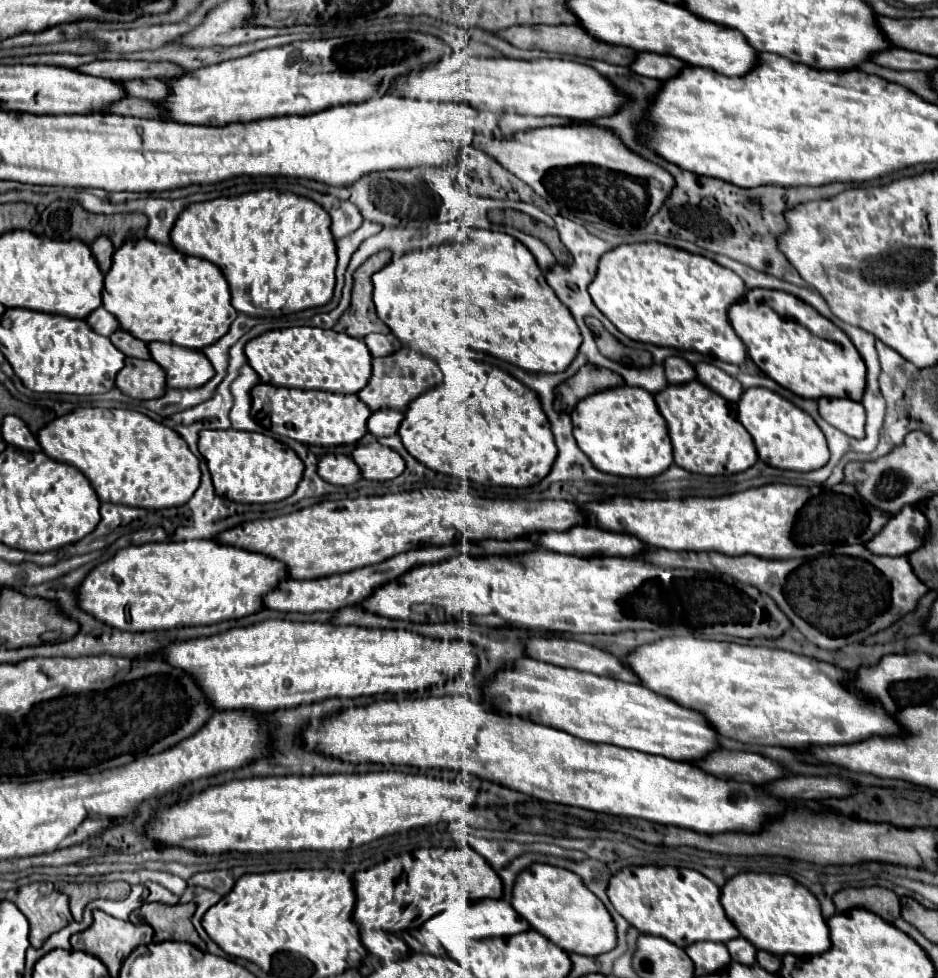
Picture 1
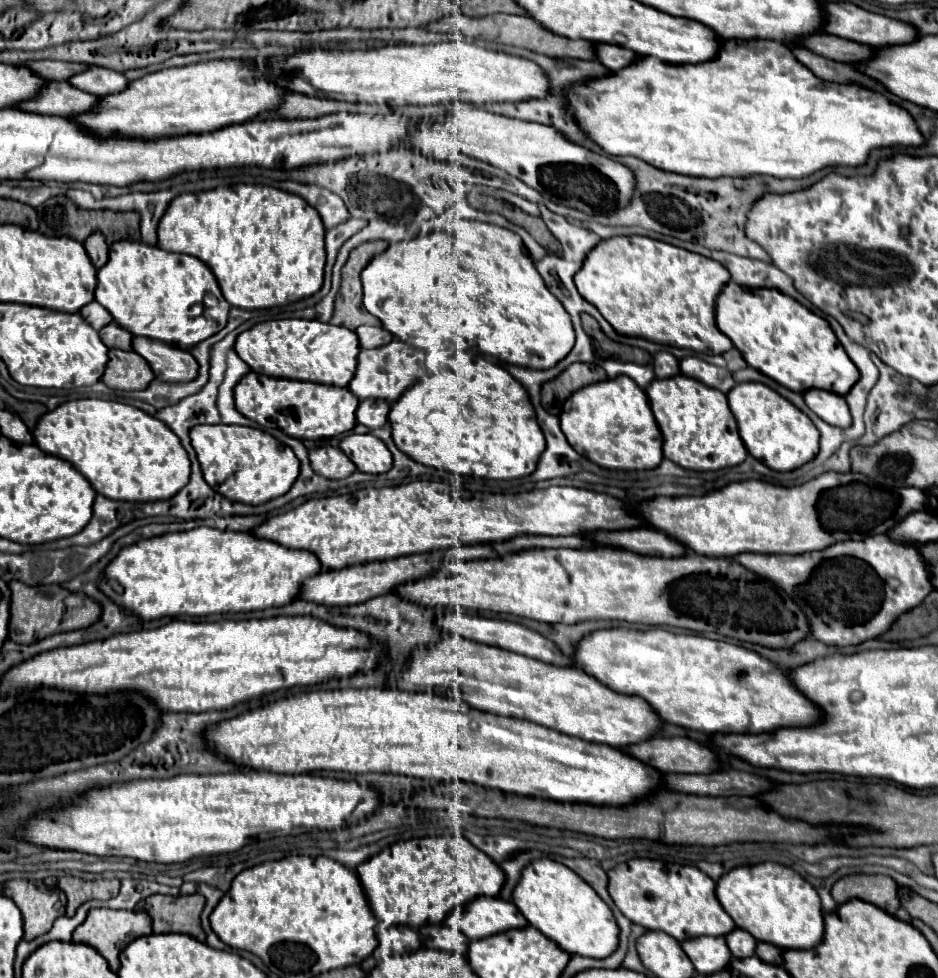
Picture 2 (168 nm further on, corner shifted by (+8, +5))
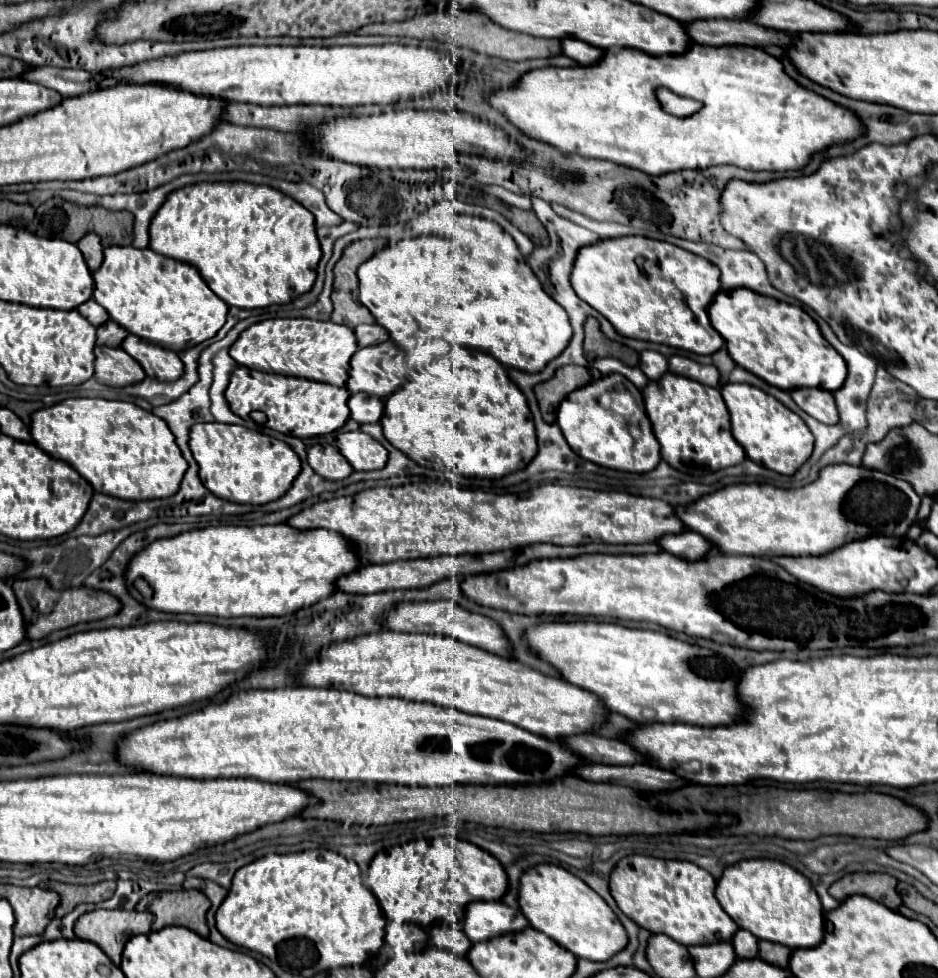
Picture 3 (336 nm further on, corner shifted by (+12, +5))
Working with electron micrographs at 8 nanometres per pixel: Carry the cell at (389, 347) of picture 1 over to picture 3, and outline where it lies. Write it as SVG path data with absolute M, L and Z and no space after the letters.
M362 324L358 326L356 330L356 338L358 338L358 346L364 348L364 346L374 346L374 344L380 344L380 342L386 342L388 340L388 332L384 328L380 328L378 324Z

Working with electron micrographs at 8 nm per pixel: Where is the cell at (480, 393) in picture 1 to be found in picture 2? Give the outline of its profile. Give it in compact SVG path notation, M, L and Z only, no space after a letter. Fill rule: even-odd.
M460 350L426 352L426 376L424 380L418 380L412 388L408 388L408 392L404 392L404 396L400 396L400 400L392 404L390 426L396 446L404 454L412 456L412 460L432 468L462 474L462 478L478 476L492 480L514 480L528 476L536 470L540 454L546 448L544 432L536 422L536 412L524 386L498 364L492 364L482 356L472 356L470 352L466 354ZM424 408L438 410L432 414L442 416L430 416L428 412L424 412Z

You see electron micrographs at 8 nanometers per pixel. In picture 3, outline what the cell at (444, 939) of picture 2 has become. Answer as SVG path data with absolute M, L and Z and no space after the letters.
M444 924L440 928L432 928L432 940L438 948L456 952L458 956L466 956L472 942L464 936L464 932L460 928L444 928Z

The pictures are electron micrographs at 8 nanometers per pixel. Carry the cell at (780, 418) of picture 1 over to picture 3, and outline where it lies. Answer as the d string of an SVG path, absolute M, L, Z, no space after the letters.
M726 384L722 398L732 416L732 434L746 450L746 456L778 474L794 474L812 454L812 432L804 420L788 410L774 396L750 384Z

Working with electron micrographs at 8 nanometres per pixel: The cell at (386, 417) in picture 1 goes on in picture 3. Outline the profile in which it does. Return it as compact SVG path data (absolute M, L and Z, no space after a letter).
M352 394L348 400L348 408L350 408L350 416L358 422L358 424L366 424L366 422L378 422L382 418L382 410L384 410L384 402L378 396L372 394Z

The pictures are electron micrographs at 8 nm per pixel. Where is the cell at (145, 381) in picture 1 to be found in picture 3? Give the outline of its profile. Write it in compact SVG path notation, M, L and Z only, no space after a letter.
M96 348L94 350L94 378L106 386L128 386L144 380L144 370L122 348Z

